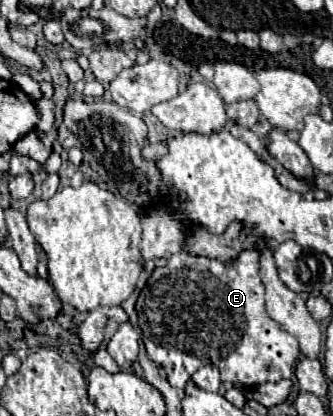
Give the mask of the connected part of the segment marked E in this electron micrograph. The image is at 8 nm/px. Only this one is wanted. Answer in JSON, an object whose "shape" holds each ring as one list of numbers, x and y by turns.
{"shape":[[187,251,173,255,165,267,153,271,137,299,147,357,161,365,167,381,179,389,187,385,189,377,185,355,191,355,201,365,217,365,223,383,231,381,243,389,289,379,299,359,299,343,271,321,263,295,259,251,243,251,233,265,193,257]]}

